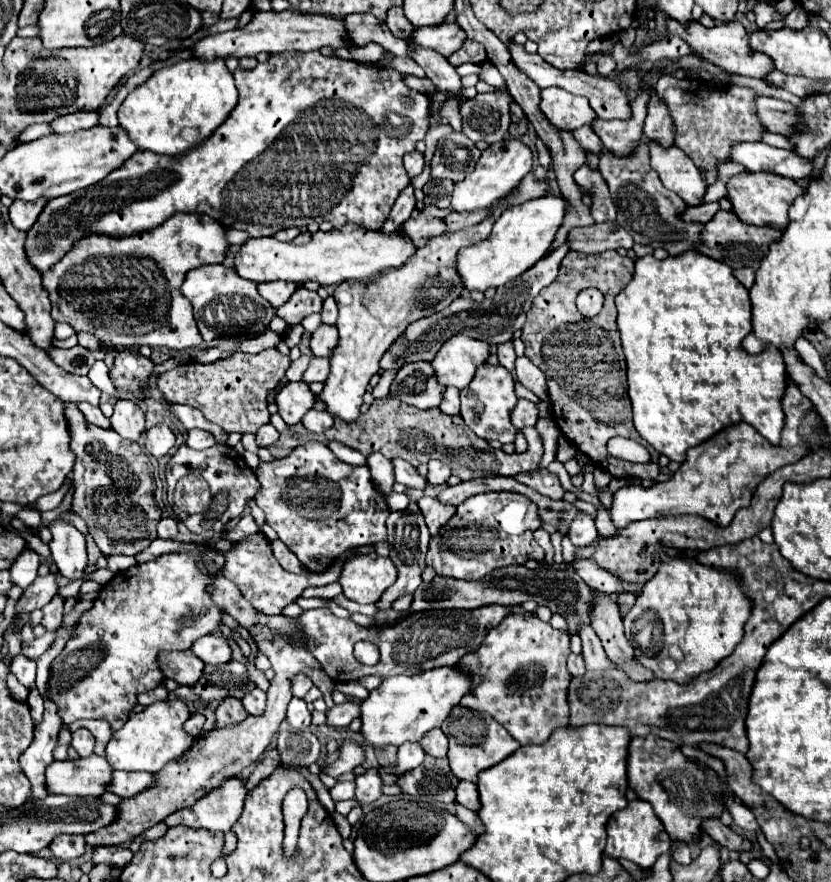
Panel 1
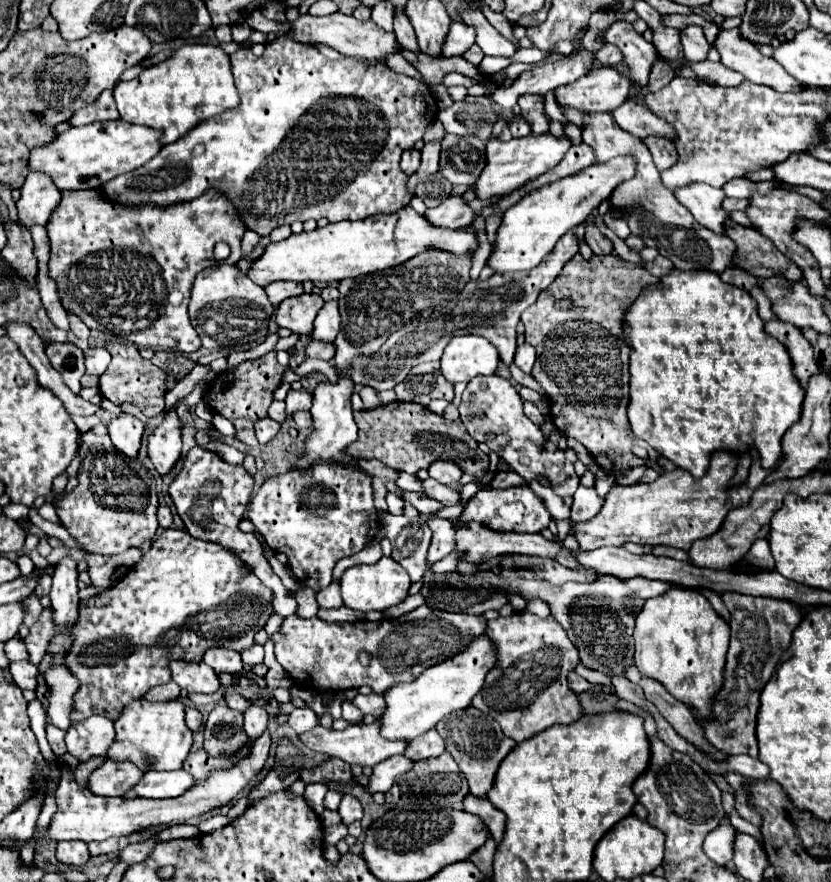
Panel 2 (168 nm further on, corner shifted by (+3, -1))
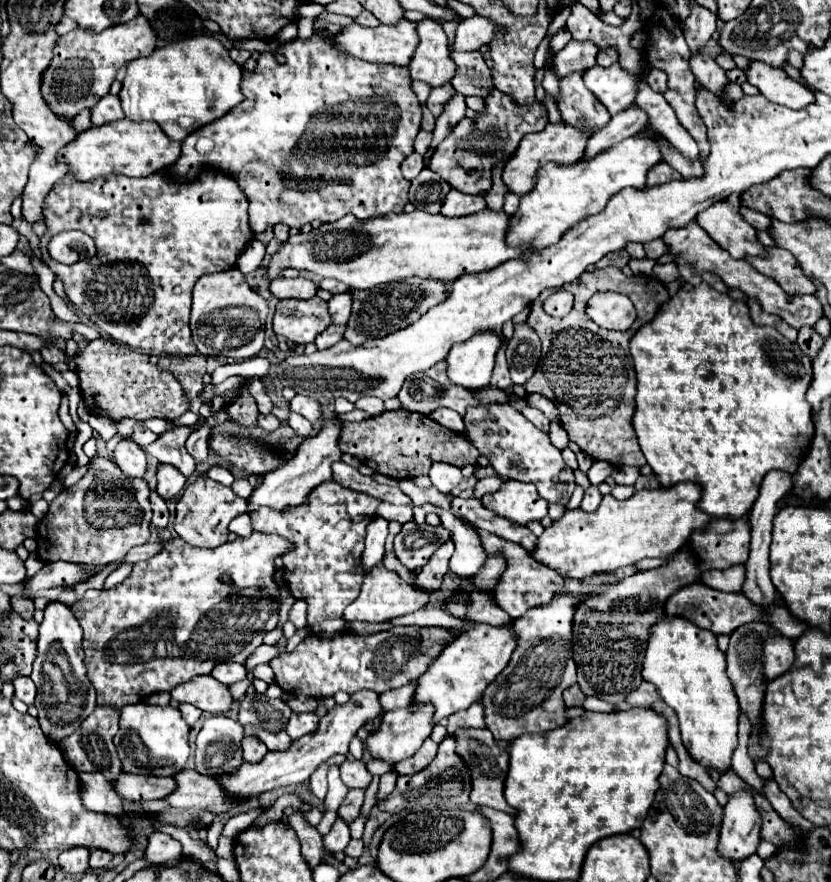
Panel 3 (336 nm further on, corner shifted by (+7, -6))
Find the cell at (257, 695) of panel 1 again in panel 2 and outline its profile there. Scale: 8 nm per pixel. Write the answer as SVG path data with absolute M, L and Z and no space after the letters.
M251 704L251 706L245 710L243 716L245 716L243 728L245 728L245 732L247 732L249 738L257 738L257 736L261 736L261 732L265 732L269 718L267 718L267 712L265 712L261 706Z

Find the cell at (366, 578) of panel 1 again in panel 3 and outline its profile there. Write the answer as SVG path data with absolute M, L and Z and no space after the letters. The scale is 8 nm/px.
M373 567L367 571L363 587L361 587L361 595L345 607L345 621L367 621L367 623L385 623L391 621L395 617L403 617L407 613L413 613L421 607L425 607L429 603L429 595L415 591L413 585L409 585L407 581L403 581L395 571L389 571L385 567Z

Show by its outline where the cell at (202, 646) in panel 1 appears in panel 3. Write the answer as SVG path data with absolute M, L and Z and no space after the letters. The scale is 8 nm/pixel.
M217 665L215 667L215 673L211 673L217 681L221 681L223 685L231 685L231 683L237 683L241 679L245 679L247 671L245 671L245 665Z

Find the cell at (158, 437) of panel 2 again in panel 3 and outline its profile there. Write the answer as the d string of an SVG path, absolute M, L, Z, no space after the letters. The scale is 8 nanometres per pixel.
M161 463L159 469L157 469L157 481L159 481L157 483L157 493L167 501L167 499L173 499L179 491L183 491L187 479L173 465Z

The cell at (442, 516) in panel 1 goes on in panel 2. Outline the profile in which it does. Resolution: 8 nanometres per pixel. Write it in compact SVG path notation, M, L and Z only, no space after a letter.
M437 516L429 518L427 526L433 532L429 554L427 554L427 562L433 564L433 562L445 558L447 554L451 554L455 550L455 526L451 524L451 520L437 518Z

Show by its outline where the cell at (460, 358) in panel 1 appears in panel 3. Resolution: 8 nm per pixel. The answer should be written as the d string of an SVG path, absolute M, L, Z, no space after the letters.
M493 331L475 333L463 343L457 343L447 355L449 377L453 383L467 389L485 387L491 379L495 355L503 345L505 337Z

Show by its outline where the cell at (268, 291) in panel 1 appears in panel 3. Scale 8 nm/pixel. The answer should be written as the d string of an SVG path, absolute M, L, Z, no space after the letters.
M303 275L295 277L295 279L279 277L279 279L273 279L273 283L271 283L271 293L277 299L309 299L317 293L317 289L319 289L319 285Z

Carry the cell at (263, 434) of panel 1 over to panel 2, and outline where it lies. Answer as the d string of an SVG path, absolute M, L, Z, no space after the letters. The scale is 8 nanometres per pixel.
M263 418L255 424L255 432L257 432L257 440L259 444L267 444L277 432L279 432L279 424L271 418Z

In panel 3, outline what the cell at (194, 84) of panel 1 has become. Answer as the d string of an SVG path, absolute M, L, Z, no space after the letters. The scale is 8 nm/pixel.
M195 35L157 47L149 57L131 61L119 97L125 117L133 121L157 121L169 139L183 141L243 101L239 87L241 73L243 67L229 57L219 39L213 35Z

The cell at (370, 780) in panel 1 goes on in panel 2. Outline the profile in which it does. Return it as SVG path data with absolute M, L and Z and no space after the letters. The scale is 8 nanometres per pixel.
M345 794L343 800L341 800L341 806L339 806L339 814L341 814L345 824L349 824L353 820L361 820L363 818L361 800L357 796L353 796L353 794Z

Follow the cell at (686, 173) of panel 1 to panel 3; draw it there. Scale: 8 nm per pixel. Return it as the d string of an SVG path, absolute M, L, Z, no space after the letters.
M731 195L719 205L699 213L697 223L735 259L765 257L765 247L755 237L757 231L739 213L739 195Z

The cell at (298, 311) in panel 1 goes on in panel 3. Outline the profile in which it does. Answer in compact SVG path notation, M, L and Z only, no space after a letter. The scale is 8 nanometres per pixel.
M319 297L303 299L283 299L277 303L273 317L273 331L291 339L297 345L313 343L315 337L331 325L331 315L327 311L327 301Z

